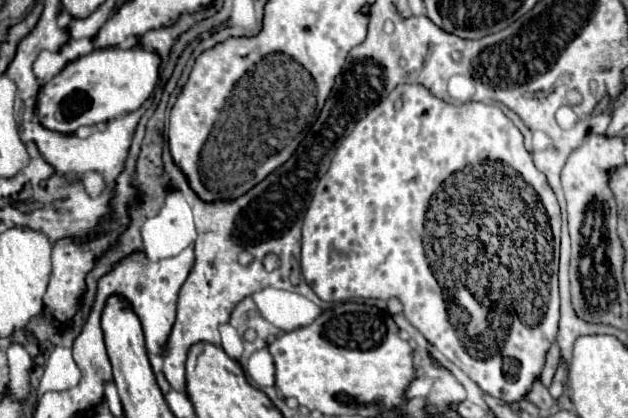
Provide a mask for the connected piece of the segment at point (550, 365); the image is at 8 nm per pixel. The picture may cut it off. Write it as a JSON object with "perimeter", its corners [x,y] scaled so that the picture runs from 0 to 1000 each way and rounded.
{"perimeter":[[[879,821],[879,830],[873,835],[873,849],[869,849],[869,873],[866,873],[866,888],[863,888],[863,916],[873,926],[879,902],[882,902],[882,888],[885,888],[885,873],[889,873],[889,859],[892,859],[892,830],[885,821]]]}

